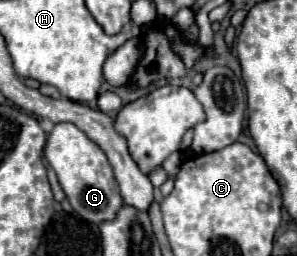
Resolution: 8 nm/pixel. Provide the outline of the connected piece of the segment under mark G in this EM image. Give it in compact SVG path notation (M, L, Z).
M58 122L54 130L48 134L44 146L46 162L54 168L66 198L70 200L76 214L92 224L110 222L122 208L122 196L118 190L118 182L114 182L112 166L104 154L104 150L94 144L78 126L72 122Z

